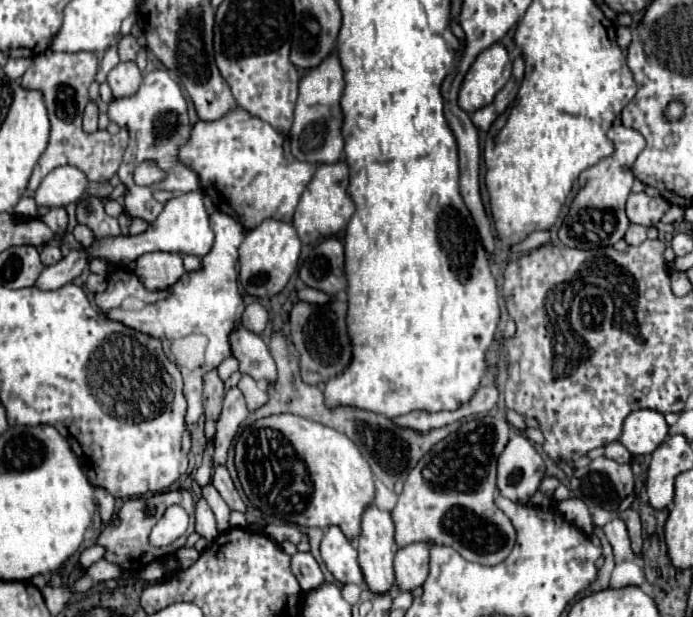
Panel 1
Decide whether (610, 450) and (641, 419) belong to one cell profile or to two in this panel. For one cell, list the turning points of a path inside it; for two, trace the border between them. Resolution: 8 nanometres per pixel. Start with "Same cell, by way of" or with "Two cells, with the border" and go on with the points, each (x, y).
Two cells, with the border (619, 440), (625, 446), (625, 449), (627, 449), (629, 453), (632, 453), (632, 456), (634, 458)

